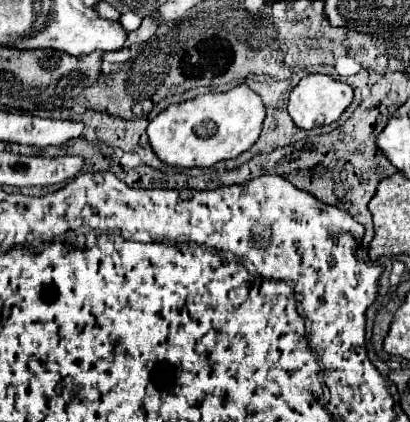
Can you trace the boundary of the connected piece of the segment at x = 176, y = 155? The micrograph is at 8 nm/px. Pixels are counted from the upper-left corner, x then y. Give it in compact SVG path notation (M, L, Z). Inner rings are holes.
M236 85L226 93L208 93L178 105L168 105L148 125L148 139L166 165L174 167L212 167L218 161L234 159L248 151L260 137L264 121L262 99L248 87Z

